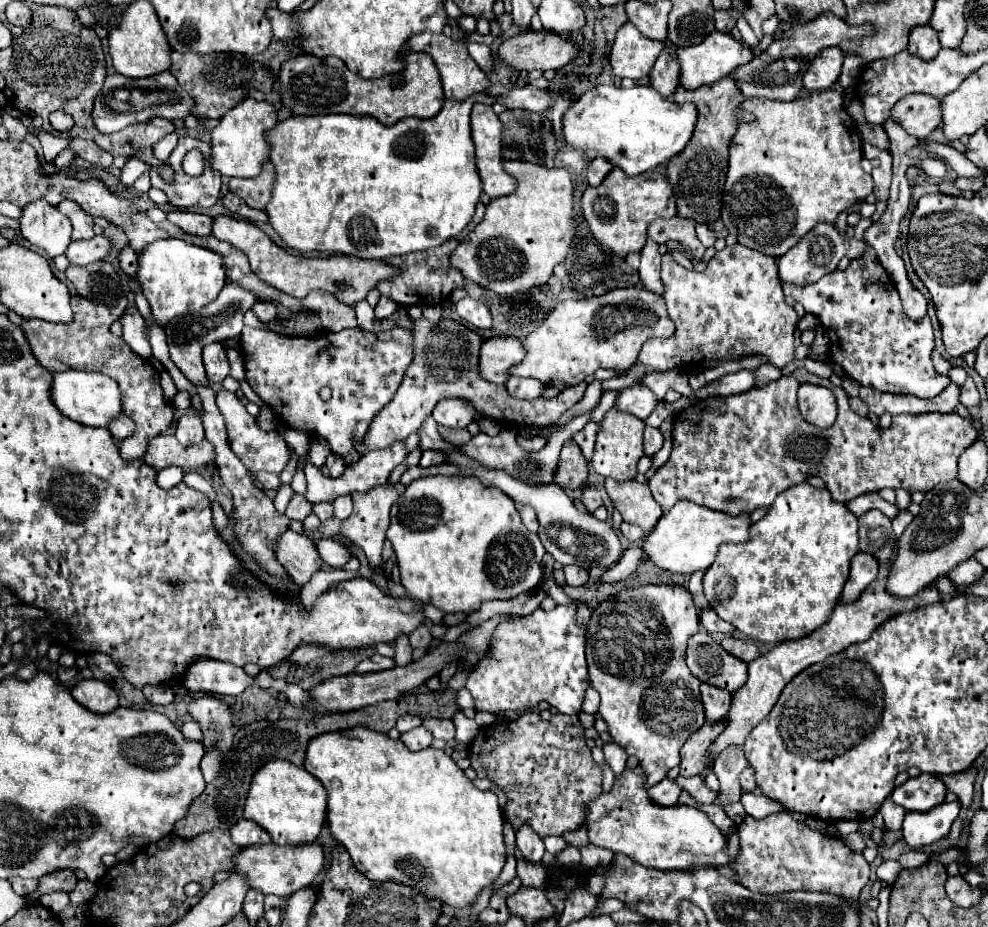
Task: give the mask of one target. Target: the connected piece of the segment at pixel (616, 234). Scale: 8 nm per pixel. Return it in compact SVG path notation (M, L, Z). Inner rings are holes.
M617 167L609 173L609 177L605 177L599 187L587 187L581 197L581 211L593 237L619 257L627 257L629 253L643 249L647 239L647 225L655 217L671 219L677 213L673 189L665 175L627 177Z

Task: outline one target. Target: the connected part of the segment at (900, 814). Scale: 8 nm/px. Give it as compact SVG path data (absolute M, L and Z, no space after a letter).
M887 799L887 801L881 805L879 813L883 815L883 819L885 819L885 827L887 827L889 831L897 831L897 829L901 829L905 811L899 809L899 805L893 805L893 801Z

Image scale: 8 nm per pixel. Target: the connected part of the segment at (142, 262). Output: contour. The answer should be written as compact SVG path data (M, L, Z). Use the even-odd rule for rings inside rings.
M163 239L153 241L137 253L137 279L155 321L165 327L171 323L171 319L199 311L217 299L225 285L225 265L223 259L209 249L189 245L181 239Z

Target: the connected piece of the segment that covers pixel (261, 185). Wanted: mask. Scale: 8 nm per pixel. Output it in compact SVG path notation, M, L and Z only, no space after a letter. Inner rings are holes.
M269 161L263 163L263 169L257 177L253 179L231 179L229 181L229 191L239 195L249 207L263 211L265 205L271 199L271 189L273 189L273 165Z

